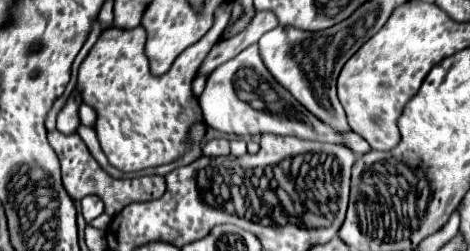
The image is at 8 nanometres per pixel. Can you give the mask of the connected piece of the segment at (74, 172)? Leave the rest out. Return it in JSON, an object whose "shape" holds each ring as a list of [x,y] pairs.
{"shape":[[[58,131],[48,133],[48,143],[56,151],[60,165],[62,165],[62,183],[66,193],[72,201],[80,201],[86,195],[98,195],[104,201],[104,213],[114,217],[118,211],[122,211],[126,205],[136,201],[152,201],[158,199],[164,193],[164,177],[140,177],[140,179],[112,179],[102,167],[96,163],[96,159],[88,153],[86,145],[80,141],[76,133],[62,135]]]}

